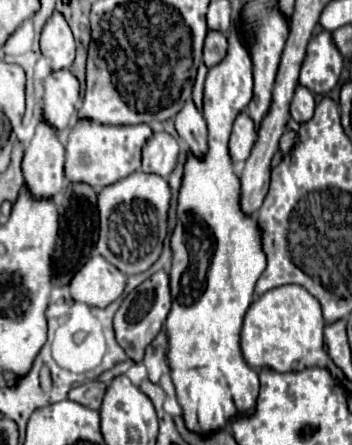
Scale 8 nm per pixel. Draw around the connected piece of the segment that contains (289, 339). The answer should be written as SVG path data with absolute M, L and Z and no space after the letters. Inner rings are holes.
M296 284L268 290L252 302L244 316L240 334L244 360L250 368L270 368L274 372L300 372L310 366L334 368L324 352L324 318L322 308L314 296Z

